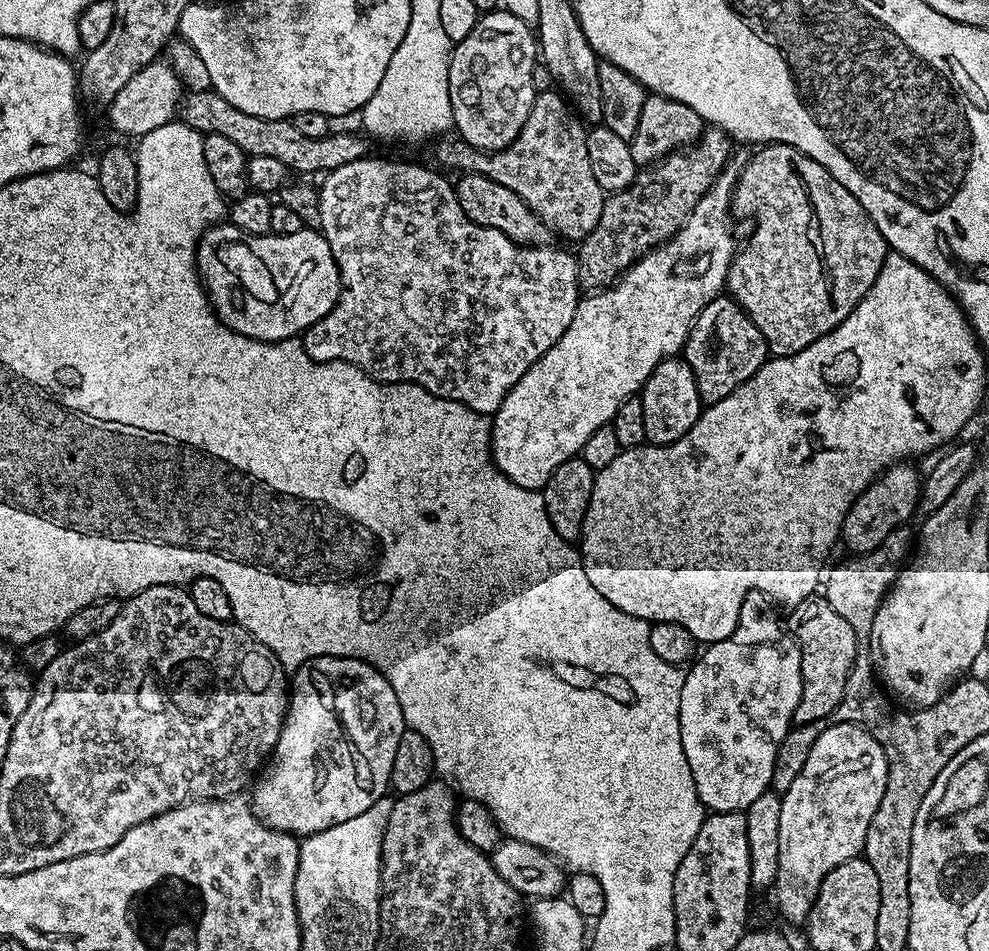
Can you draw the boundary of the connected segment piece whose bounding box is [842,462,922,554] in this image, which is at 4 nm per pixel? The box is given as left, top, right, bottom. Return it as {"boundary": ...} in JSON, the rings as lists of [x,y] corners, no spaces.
{"boundary":[[[897,462],[876,477],[872,484],[850,506],[844,519],[842,544],[849,548],[849,553],[863,554],[874,550],[890,534],[890,530],[907,525],[908,519],[918,508],[920,498],[921,473],[911,468],[911,463]]]}

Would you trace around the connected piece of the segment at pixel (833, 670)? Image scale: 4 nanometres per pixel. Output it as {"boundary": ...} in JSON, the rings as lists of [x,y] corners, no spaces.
{"boundary":[[[813,594],[797,604],[787,620],[802,658],[802,696],[798,698],[792,723],[819,725],[827,721],[844,697],[846,678],[856,657],[854,630],[850,630],[847,622],[835,612],[834,606],[830,606],[820,594]]]}

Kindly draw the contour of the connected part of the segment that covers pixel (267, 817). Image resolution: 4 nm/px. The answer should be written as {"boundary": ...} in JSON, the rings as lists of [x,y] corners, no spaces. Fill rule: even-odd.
{"boundary":[[[316,656],[308,660],[295,669],[290,680],[288,711],[270,760],[272,768],[265,767],[259,773],[256,789],[254,784],[250,792],[256,817],[268,827],[290,832],[297,838],[313,836],[338,822],[358,818],[389,791],[394,754],[398,754],[404,731],[398,694],[394,694],[394,686],[375,666],[352,656]]]}

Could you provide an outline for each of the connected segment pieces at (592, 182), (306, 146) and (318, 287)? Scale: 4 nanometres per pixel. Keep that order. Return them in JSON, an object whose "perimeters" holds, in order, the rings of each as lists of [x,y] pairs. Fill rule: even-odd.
{"perimeters":[[[[549,90],[537,95],[518,138],[501,152],[481,152],[459,135],[448,134],[435,141],[436,160],[441,169],[457,168],[460,174],[477,172],[494,178],[498,186],[514,190],[514,194],[518,194],[518,198],[522,198],[555,235],[557,232],[568,240],[579,242],[598,226],[606,199],[604,189],[594,178],[586,140],[584,121],[559,91]]],[[[213,91],[188,92],[181,99],[178,116],[183,123],[189,124],[191,128],[202,134],[209,132],[223,134],[237,146],[242,146],[242,150],[248,156],[278,158],[278,162],[282,162],[293,173],[327,174],[338,166],[346,166],[346,162],[358,162],[369,155],[367,144],[369,141],[363,135],[348,133],[332,134],[326,138],[306,138],[306,134],[294,130],[291,119],[271,120],[258,118],[254,114],[245,114],[243,110],[238,110],[238,106],[230,106],[226,98]]],[[[221,222],[214,228],[208,229],[204,237],[200,239],[200,243],[196,246],[196,270],[200,274],[200,282],[204,286],[205,292],[208,294],[208,300],[212,303],[212,309],[216,312],[216,316],[226,327],[234,330],[243,336],[249,336],[255,340],[265,340],[266,342],[274,342],[275,340],[291,340],[299,337],[310,326],[314,326],[314,322],[318,322],[322,318],[326,318],[326,314],[330,314],[330,310],[338,302],[338,294],[340,293],[340,271],[334,262],[334,254],[330,254],[330,246],[326,242],[326,238],[319,231],[313,231],[311,228],[304,227],[298,234],[286,234],[285,236],[251,236],[249,232],[243,232],[238,226],[234,226],[230,222]]]]}

